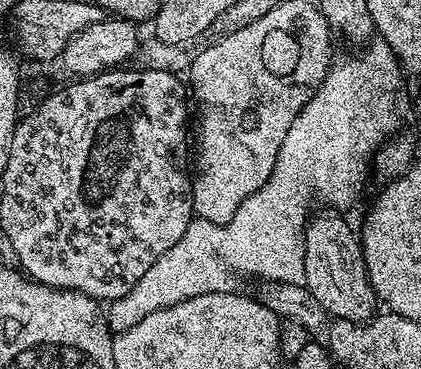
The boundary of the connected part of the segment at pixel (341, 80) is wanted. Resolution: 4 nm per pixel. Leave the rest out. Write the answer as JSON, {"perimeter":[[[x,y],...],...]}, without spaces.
{"perimeter":[[[382,41],[372,42],[370,45],[364,46],[360,51],[363,52],[360,55],[353,56],[352,59],[336,58],[332,62],[327,71],[325,81],[321,81],[321,85],[313,93],[311,100],[303,106],[301,113],[297,113],[293,125],[289,125],[289,129],[285,133],[285,139],[281,141],[281,147],[275,158],[273,173],[269,173],[269,181],[265,181],[265,185],[261,185],[261,189],[257,189],[257,193],[253,193],[248,199],[241,201],[241,209],[237,209],[237,213],[233,213],[233,217],[228,223],[222,224],[221,229],[199,231],[198,225],[200,226],[200,224],[192,221],[185,229],[185,237],[181,237],[181,241],[177,241],[177,245],[173,245],[173,249],[169,249],[161,257],[157,257],[157,261],[153,265],[149,265],[145,277],[141,277],[141,281],[137,281],[137,285],[133,285],[133,289],[129,289],[129,293],[125,293],[125,297],[110,300],[105,314],[108,328],[112,332],[118,333],[133,329],[133,325],[137,325],[137,321],[145,321],[145,317],[149,313],[153,313],[157,309],[165,309],[169,305],[177,305],[181,301],[192,299],[198,295],[217,293],[218,291],[234,292],[238,288],[235,286],[238,285],[239,279],[263,279],[259,281],[266,281],[268,284],[303,282],[305,277],[305,237],[303,236],[303,228],[307,226],[309,218],[307,206],[310,205],[311,199],[316,199],[319,205],[327,209],[344,209],[343,207],[349,206],[363,191],[363,182],[367,179],[367,171],[369,175],[369,168],[372,166],[376,151],[400,130],[399,115],[395,112],[395,102],[398,101],[399,95],[401,99],[401,68],[399,60],[391,52],[389,45]]]}

